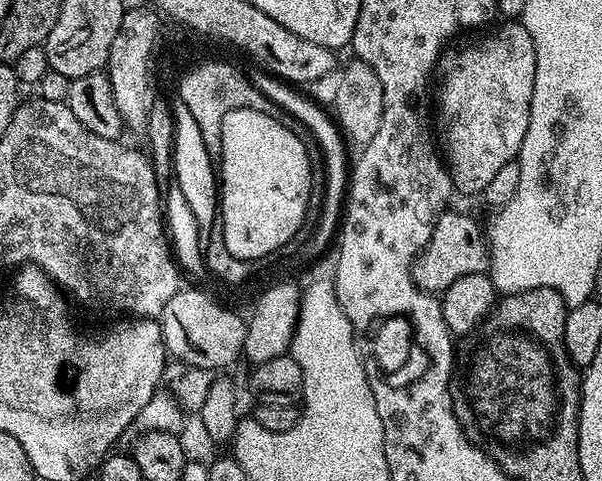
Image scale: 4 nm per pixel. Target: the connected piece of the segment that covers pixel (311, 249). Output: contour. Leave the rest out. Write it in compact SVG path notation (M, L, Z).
M270 77L259 81L259 89L265 98L274 101L284 111L290 112L292 118L301 120L302 124L306 124L306 128L310 129L311 134L319 142L319 148L322 149L325 186L324 196L321 199L320 218L315 233L300 248L298 253L299 259L312 260L325 250L331 238L333 241L340 224L348 183L348 163L346 164L346 148L344 146L346 140L339 125L331 118L331 115L329 113L327 115L318 105L296 92L295 87L284 83L277 77Z

